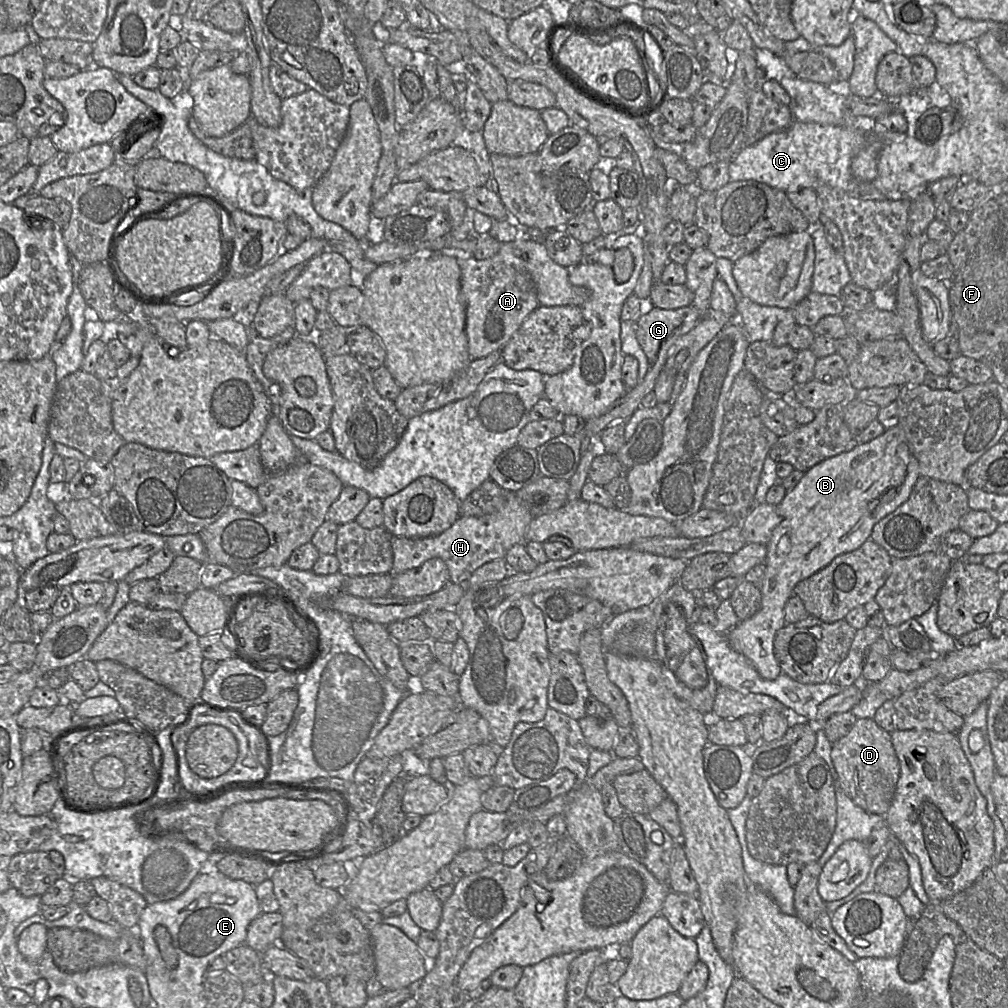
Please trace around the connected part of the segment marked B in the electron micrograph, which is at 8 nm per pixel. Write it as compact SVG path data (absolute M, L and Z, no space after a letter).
M896 425L871 441L814 465L792 490L786 491L783 500L775 506L781 522L765 544L765 570L757 586L761 593L761 607L752 617L739 621L727 634L732 649L745 656L762 678L771 681L782 674L774 656L774 638L776 632L786 624L784 607L793 595L795 585L827 566L836 556L851 552L870 539L874 525L907 501L919 477L918 461L903 429Z

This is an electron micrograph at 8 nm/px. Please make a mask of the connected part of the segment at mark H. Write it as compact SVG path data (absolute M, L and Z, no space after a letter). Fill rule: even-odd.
M511 492L506 504L495 513L479 517L460 516L450 528L439 535L426 538L392 536L393 566L389 574L399 574L419 567L429 559L440 558L449 570L450 582L466 586L476 569L493 560L504 558L512 546L524 543L526 530L533 518L516 493Z

